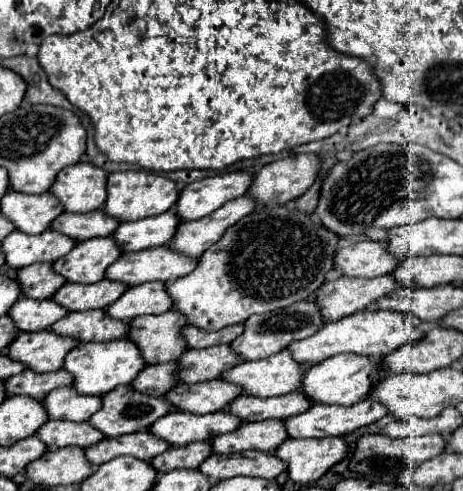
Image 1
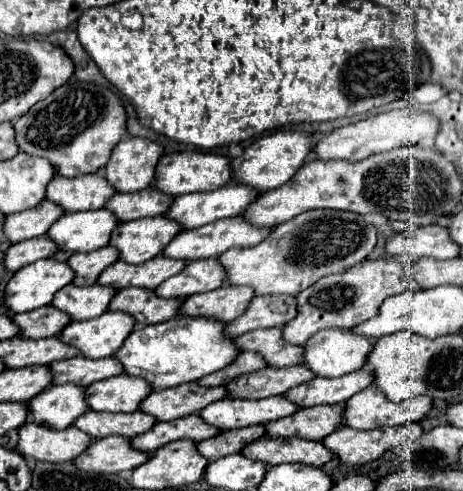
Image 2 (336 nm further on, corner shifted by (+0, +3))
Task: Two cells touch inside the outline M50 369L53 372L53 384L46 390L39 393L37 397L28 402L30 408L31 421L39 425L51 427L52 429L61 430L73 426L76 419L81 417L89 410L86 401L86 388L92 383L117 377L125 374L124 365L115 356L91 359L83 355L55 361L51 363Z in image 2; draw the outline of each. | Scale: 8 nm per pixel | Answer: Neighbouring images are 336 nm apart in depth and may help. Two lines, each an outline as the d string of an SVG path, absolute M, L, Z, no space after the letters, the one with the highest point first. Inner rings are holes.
M78 354L49 366L53 372L53 385L75 384L88 388L97 381L125 374L124 365L115 356L91 359Z
M53 385L28 402L31 421L61 430L73 426L89 410L86 388L81 385Z

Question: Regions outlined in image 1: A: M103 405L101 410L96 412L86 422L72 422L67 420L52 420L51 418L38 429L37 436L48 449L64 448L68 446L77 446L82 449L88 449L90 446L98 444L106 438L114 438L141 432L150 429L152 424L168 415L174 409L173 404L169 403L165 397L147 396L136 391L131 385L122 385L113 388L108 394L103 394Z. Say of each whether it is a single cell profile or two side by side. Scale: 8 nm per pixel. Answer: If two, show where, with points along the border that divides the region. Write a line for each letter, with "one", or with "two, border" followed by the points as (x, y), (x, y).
A: two, border (89, 421), (91, 425), (107, 437)

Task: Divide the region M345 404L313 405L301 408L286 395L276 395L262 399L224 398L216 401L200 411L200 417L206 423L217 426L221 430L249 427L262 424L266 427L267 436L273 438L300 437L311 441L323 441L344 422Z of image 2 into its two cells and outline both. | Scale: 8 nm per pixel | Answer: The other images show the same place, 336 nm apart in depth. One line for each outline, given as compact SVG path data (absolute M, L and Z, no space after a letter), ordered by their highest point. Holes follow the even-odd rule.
M286 395L262 399L227 397L204 407L199 414L206 423L221 430L229 430L249 425L266 426L272 421L293 415L300 408Z
M340 403L300 408L293 415L268 423L267 436L323 441L343 424L344 409L345 404Z

